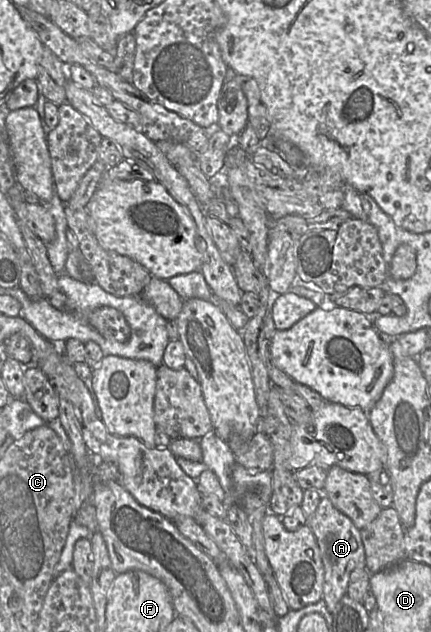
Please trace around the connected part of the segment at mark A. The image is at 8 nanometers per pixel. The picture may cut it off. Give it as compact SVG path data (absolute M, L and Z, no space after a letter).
M322 495L316 511L307 518L306 525L312 530L320 550L324 567L323 600L331 613L339 600L347 594L351 572L356 568L366 568L360 530L324 495Z

